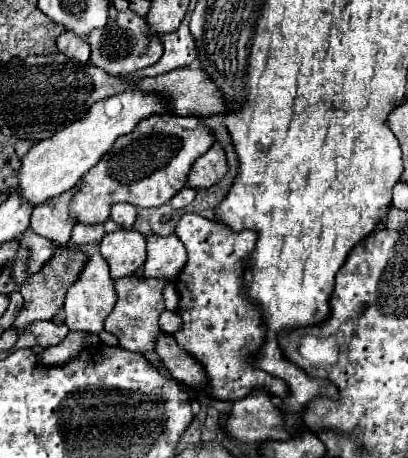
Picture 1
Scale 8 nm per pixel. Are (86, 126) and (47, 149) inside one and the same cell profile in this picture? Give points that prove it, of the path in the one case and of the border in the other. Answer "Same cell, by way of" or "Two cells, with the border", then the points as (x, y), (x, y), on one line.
Same cell, by way of (66, 138)

